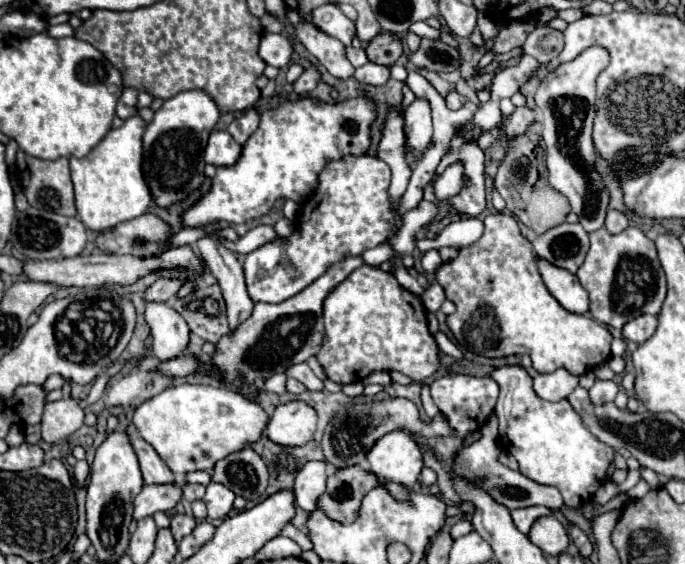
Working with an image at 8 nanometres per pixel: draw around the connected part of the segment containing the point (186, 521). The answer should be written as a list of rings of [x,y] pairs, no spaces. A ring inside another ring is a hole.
[[[176,514],[172,518],[172,524],[170,524],[170,530],[172,530],[172,536],[176,542],[180,542],[184,536],[188,536],[196,526],[196,520],[192,516],[186,516],[186,514]]]

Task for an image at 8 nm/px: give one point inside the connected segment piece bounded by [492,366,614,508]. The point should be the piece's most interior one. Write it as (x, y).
(552, 445)

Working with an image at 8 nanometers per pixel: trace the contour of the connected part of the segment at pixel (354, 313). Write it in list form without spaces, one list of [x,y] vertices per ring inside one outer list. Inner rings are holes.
[[[360,266],[326,296],[322,312],[328,340],[316,358],[332,382],[360,382],[374,370],[398,370],[414,382],[424,382],[440,366],[440,350],[428,332],[422,300],[404,290],[390,272]]]

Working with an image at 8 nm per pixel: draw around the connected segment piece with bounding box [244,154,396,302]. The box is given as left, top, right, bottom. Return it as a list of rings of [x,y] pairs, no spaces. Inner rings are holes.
[[[346,156],[330,162],[320,172],[320,184],[300,212],[298,230],[284,240],[246,254],[244,274],[248,294],[254,302],[284,302],[310,286],[326,268],[348,256],[358,256],[382,244],[394,230],[394,214],[388,198],[390,168],[376,156]]]

